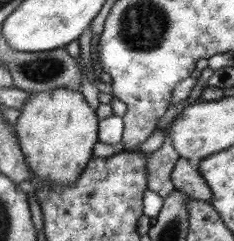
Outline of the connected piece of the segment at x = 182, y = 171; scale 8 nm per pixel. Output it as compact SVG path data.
M179 159L171 175L174 187L188 197L212 204L212 191L198 169L186 159Z

